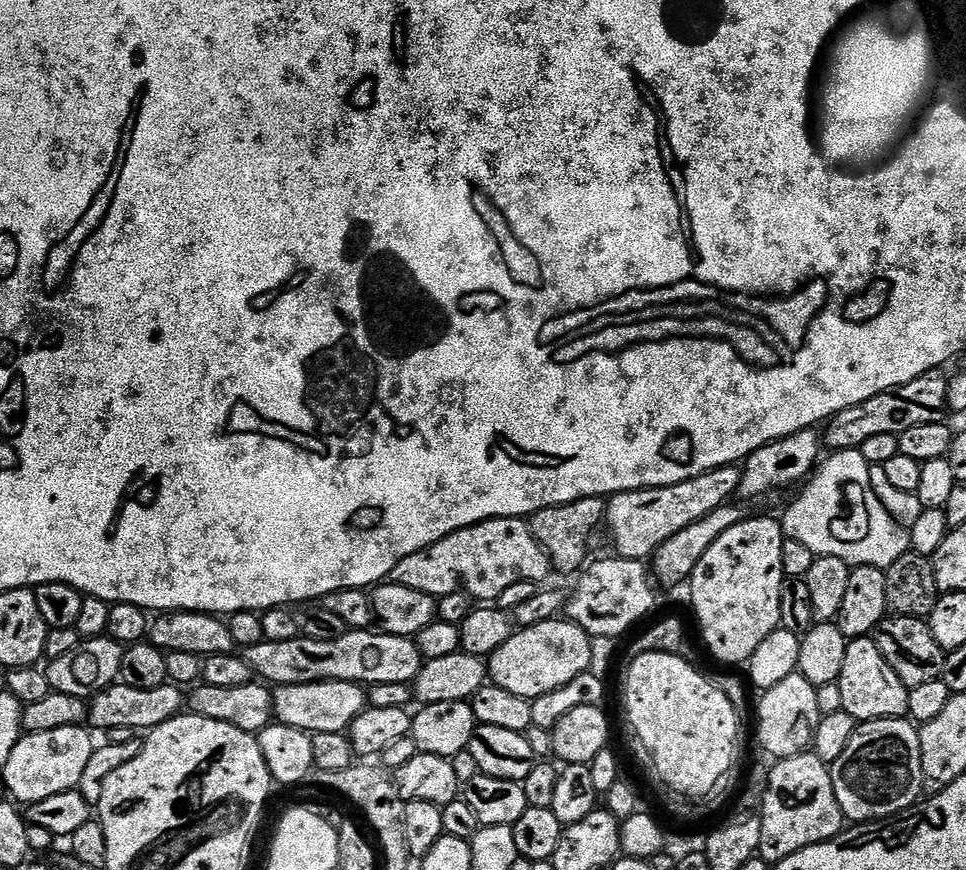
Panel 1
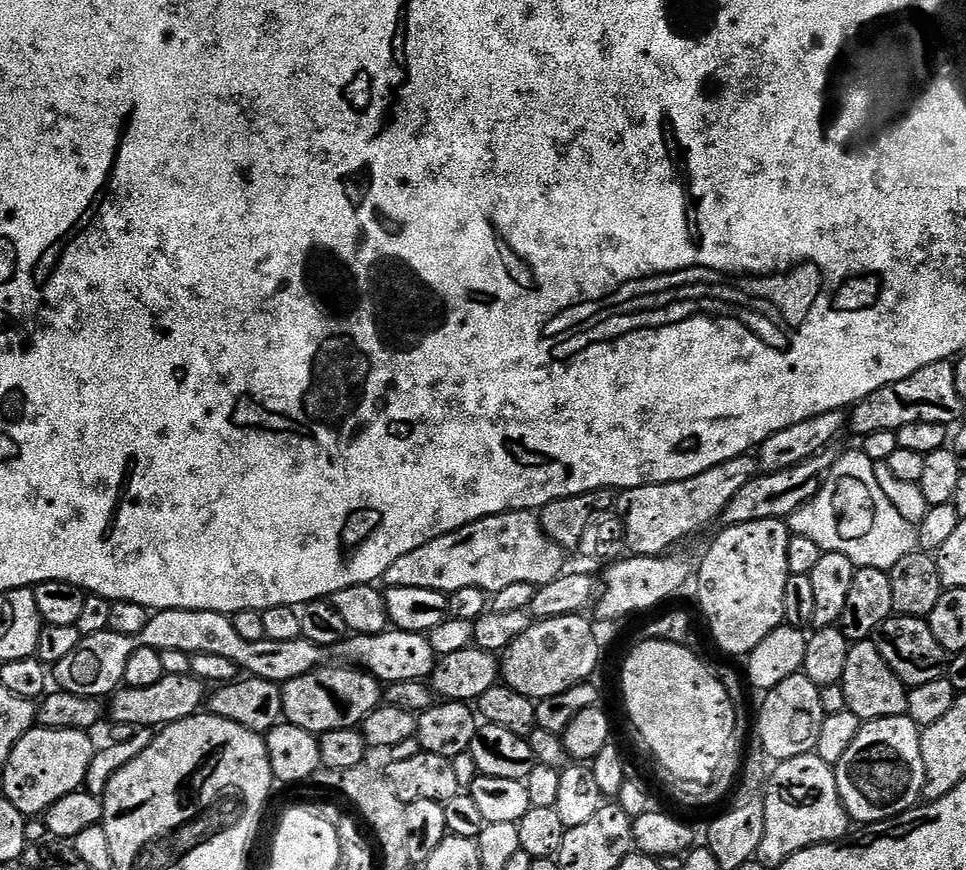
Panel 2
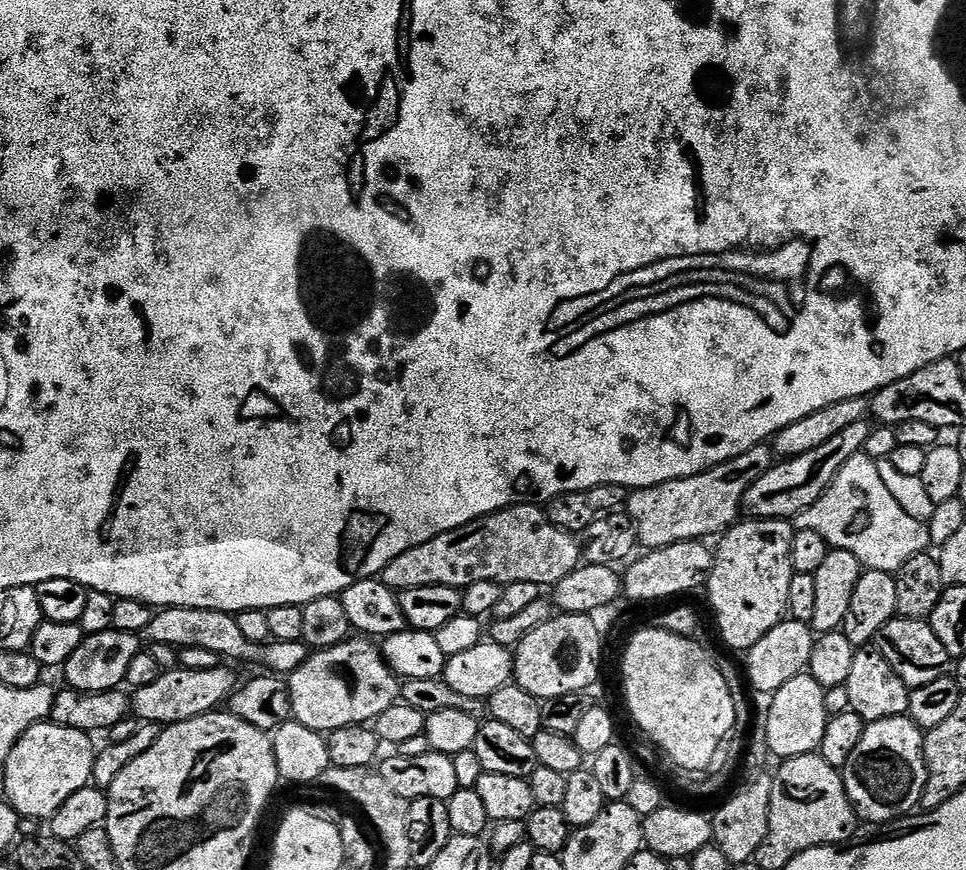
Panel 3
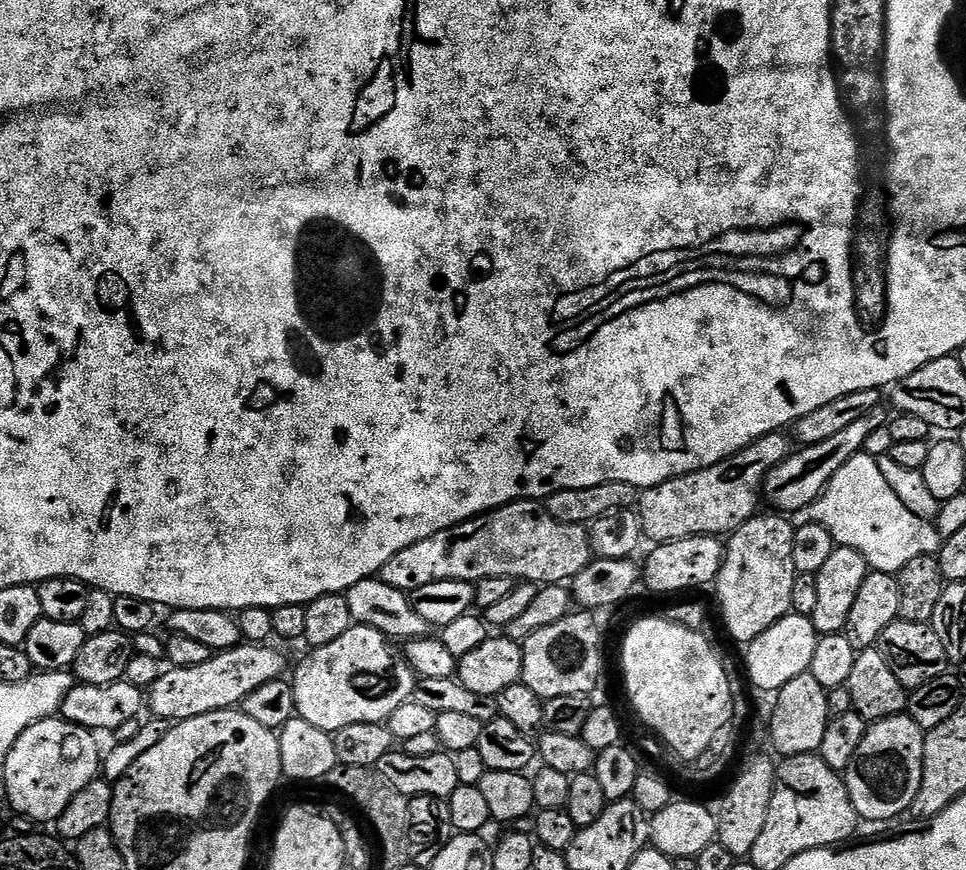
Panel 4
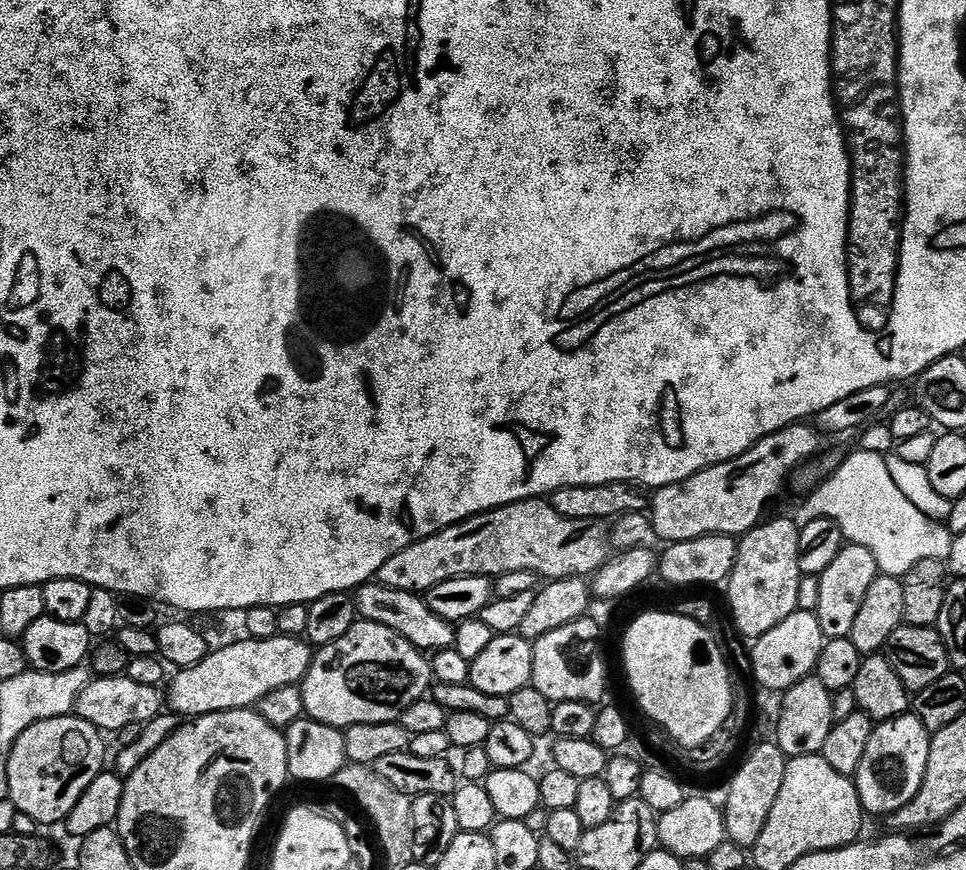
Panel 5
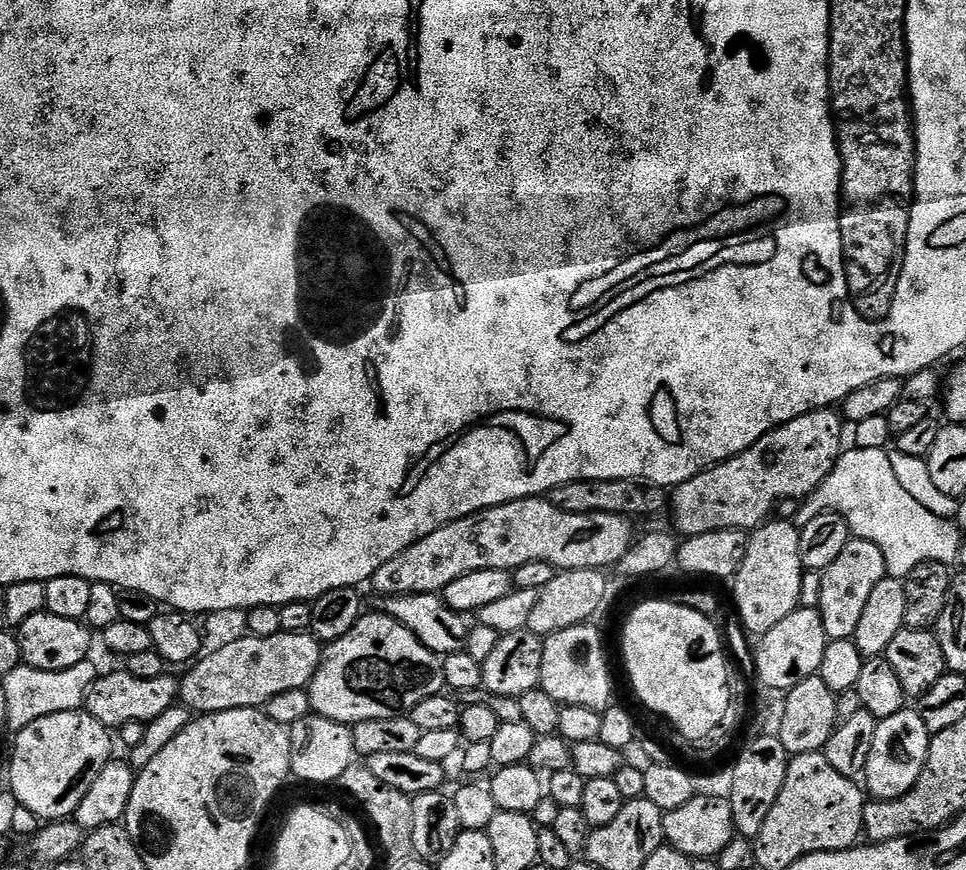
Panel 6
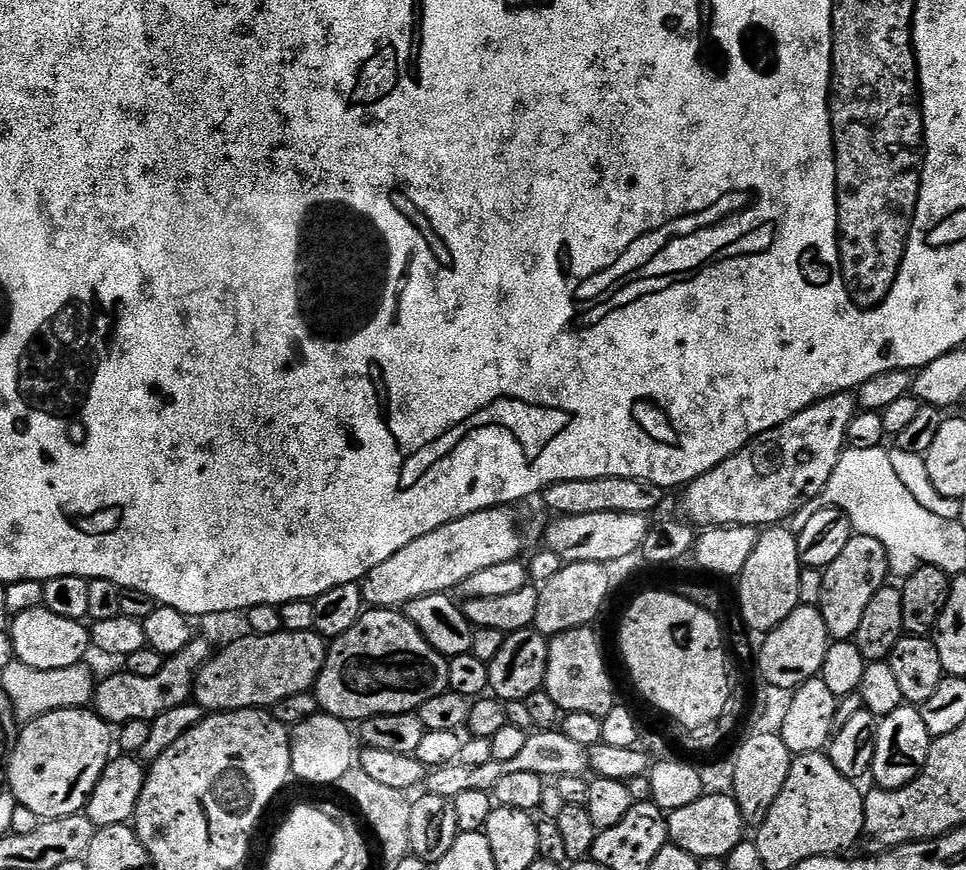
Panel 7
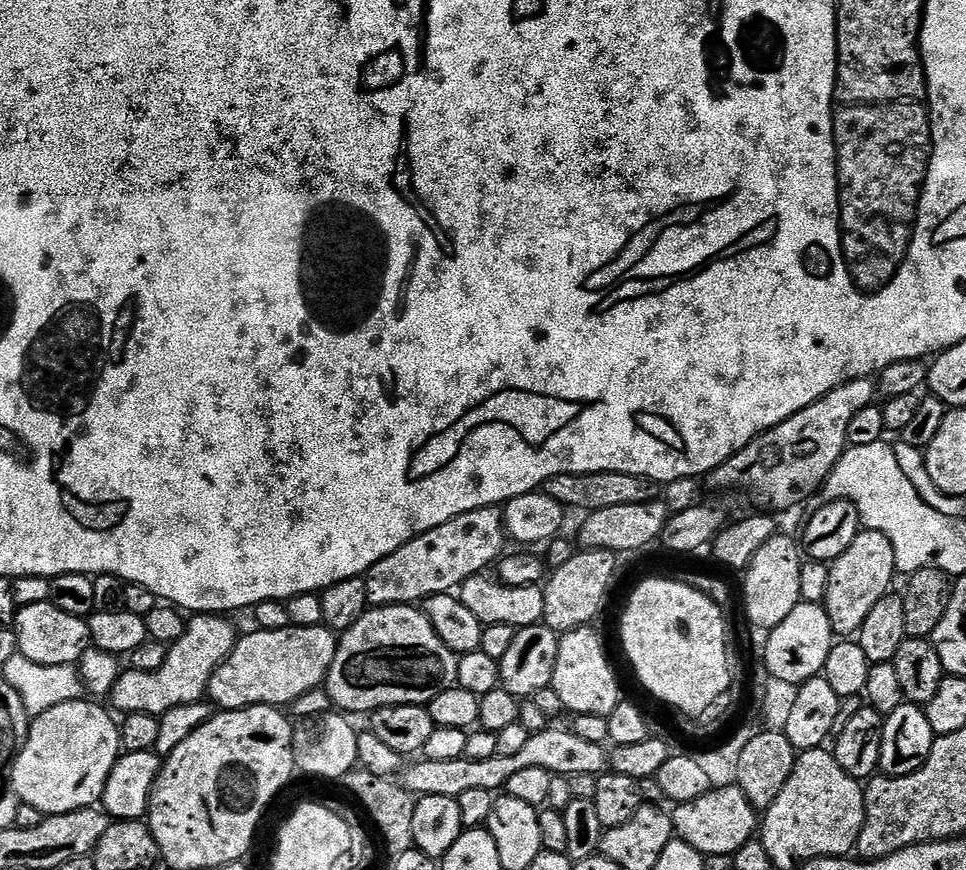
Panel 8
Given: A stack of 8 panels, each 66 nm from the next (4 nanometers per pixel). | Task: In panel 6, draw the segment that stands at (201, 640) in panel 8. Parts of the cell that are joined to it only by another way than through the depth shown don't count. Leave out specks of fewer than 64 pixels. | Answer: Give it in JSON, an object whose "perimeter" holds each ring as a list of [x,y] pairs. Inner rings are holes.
{"perimeter":[[[127,670],[100,674],[85,694],[83,707],[102,726],[109,730],[119,730],[126,722],[149,724],[158,714],[170,710],[178,700],[178,680],[174,675],[165,674],[158,678],[134,678]]]}

